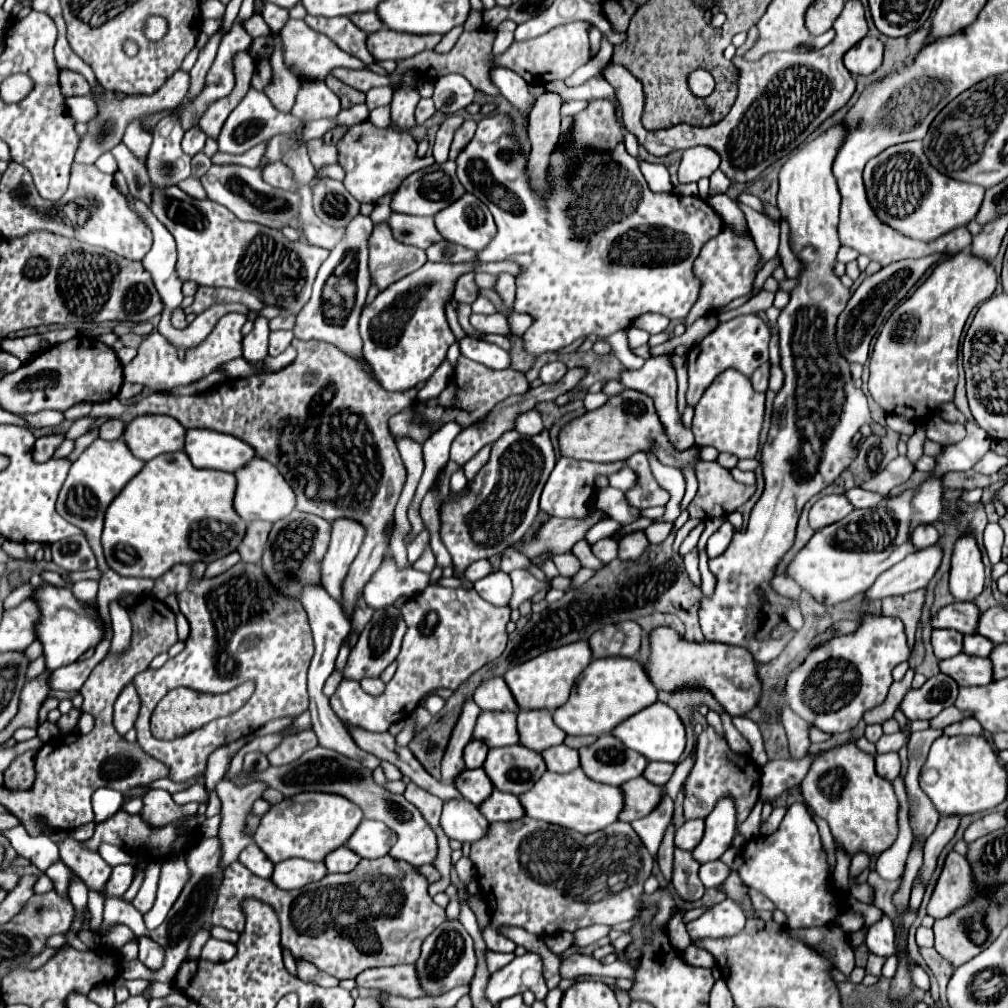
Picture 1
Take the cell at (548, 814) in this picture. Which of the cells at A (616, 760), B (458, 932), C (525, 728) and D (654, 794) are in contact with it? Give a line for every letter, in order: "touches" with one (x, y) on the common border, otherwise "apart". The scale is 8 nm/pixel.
A: touches (596, 780)
B: apart
C: apart
D: touches (622, 801)

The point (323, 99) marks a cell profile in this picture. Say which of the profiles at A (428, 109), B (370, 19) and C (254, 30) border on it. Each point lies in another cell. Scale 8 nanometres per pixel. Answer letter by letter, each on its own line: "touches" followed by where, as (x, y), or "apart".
A: apart
B: apart
C: apart

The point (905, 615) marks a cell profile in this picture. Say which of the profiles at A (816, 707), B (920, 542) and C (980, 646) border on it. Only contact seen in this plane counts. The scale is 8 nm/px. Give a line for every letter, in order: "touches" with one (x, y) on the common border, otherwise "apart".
A: touches (903, 628)
B: apart
C: apart

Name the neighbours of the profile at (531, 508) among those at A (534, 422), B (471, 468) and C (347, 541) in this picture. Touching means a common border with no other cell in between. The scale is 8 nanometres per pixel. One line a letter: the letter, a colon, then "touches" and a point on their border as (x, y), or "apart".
A: touches (528, 434)
B: touches (483, 466)
C: apart

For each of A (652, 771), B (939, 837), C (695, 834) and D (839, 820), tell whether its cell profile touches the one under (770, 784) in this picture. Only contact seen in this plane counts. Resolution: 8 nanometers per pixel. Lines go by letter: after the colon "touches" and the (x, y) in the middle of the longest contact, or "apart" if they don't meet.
A: apart
B: apart
C: apart
D: touches (808, 770)

